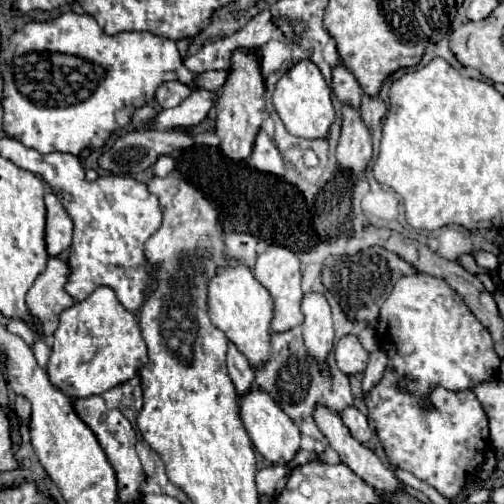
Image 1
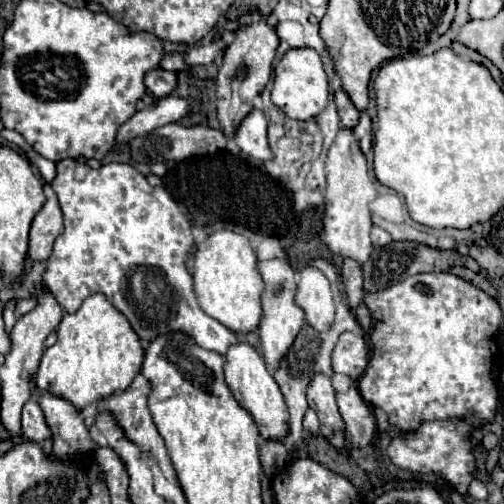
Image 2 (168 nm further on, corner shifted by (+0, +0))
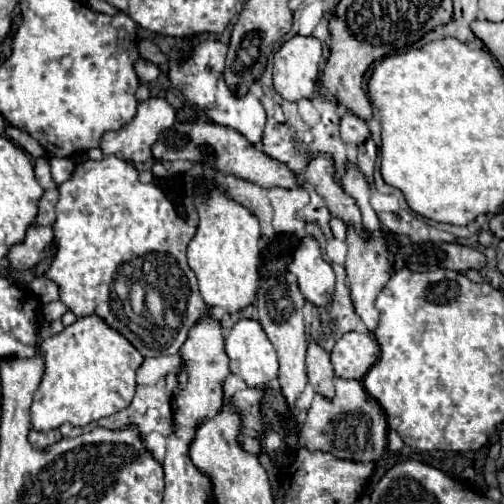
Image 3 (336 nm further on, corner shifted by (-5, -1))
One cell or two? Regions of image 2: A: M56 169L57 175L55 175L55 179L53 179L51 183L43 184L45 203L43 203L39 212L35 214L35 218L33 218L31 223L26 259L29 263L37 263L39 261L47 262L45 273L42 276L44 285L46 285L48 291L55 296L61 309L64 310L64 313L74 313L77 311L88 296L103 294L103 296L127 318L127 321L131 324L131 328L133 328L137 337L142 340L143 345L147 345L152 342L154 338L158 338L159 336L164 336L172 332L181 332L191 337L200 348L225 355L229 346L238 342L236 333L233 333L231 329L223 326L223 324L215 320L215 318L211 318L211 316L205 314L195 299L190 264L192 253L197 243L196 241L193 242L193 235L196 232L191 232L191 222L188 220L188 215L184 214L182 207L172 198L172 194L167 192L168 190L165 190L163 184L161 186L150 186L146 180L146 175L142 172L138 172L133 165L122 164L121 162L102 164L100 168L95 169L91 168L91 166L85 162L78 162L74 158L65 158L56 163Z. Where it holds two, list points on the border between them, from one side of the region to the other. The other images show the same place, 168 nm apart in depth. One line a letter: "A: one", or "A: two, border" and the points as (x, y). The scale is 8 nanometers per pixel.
A: two, border (50, 183), (62, 213), (62, 231), (54, 239), (52, 251), (45, 260)

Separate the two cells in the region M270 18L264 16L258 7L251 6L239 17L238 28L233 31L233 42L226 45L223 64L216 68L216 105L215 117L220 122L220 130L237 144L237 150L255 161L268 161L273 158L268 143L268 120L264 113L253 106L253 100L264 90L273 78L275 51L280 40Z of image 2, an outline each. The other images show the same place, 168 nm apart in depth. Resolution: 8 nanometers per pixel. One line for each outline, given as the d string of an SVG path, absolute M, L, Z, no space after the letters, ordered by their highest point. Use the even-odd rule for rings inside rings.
M251 6L239 17L238 28L233 31L233 42L226 45L223 54L223 64L216 68L216 105L215 117L220 122L220 130L227 137L232 137L241 120L254 110L253 100L264 90L266 84L273 78L275 51L280 40L270 18L264 16L258 7Z
M257 108L251 110L231 137L231 144L237 144L237 150L255 161L268 161L273 158L268 143L268 120Z

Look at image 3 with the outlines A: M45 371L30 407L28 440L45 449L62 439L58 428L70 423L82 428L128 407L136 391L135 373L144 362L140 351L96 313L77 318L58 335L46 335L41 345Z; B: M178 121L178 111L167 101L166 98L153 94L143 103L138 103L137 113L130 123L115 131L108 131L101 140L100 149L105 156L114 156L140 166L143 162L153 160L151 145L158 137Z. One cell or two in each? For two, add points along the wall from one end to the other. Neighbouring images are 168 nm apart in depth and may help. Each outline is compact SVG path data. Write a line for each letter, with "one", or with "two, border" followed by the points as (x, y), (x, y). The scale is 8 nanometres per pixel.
A: two, border (31, 428), (36, 430), (57, 428)
B: one

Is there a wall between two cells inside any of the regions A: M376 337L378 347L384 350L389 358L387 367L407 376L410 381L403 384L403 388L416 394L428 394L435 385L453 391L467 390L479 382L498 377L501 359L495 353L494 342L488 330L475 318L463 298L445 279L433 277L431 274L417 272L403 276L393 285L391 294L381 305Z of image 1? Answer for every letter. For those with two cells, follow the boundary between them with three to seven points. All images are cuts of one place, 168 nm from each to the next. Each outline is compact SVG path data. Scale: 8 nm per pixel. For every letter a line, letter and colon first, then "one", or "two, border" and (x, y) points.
A: one

